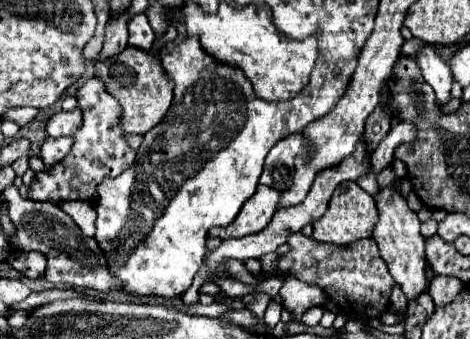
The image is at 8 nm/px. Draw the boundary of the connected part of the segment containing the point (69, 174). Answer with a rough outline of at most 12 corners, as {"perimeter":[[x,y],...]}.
{"perimeter":[[100,78],[76,92],[64,162],[36,172],[34,202],[96,200],[136,160]]}

